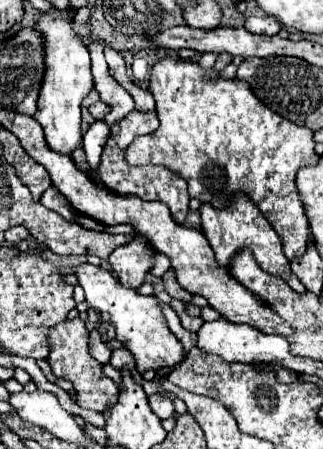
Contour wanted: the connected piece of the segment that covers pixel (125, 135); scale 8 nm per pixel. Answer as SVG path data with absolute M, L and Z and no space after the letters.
M154 112L150 114L142 114L142 120L126 120L126 128L110 128L110 138L104 146L102 152L102 162L98 166L96 172L92 172L88 168L86 156L83 150L83 144L72 153L72 158L78 168L89 176L96 176L116 194L120 196L138 196L142 200L160 200L170 208L170 214L174 218L176 224L182 224L186 220L188 214L188 190L186 190L186 180L182 180L180 176L172 174L168 168L156 168L156 166L130 166L126 164L124 152L126 148L144 134L152 134L158 128L158 118Z

